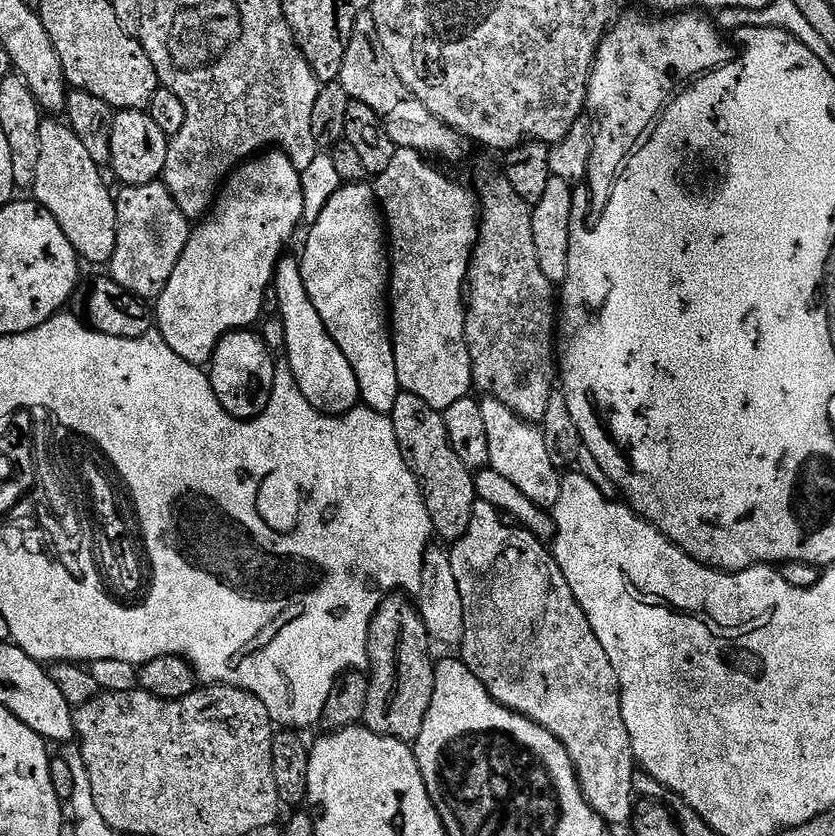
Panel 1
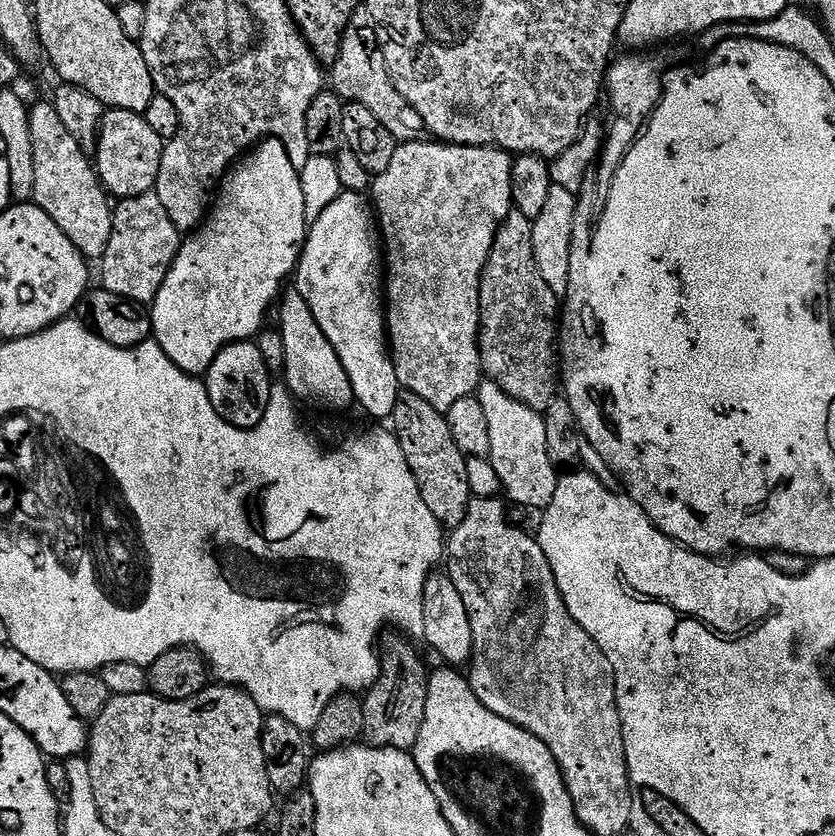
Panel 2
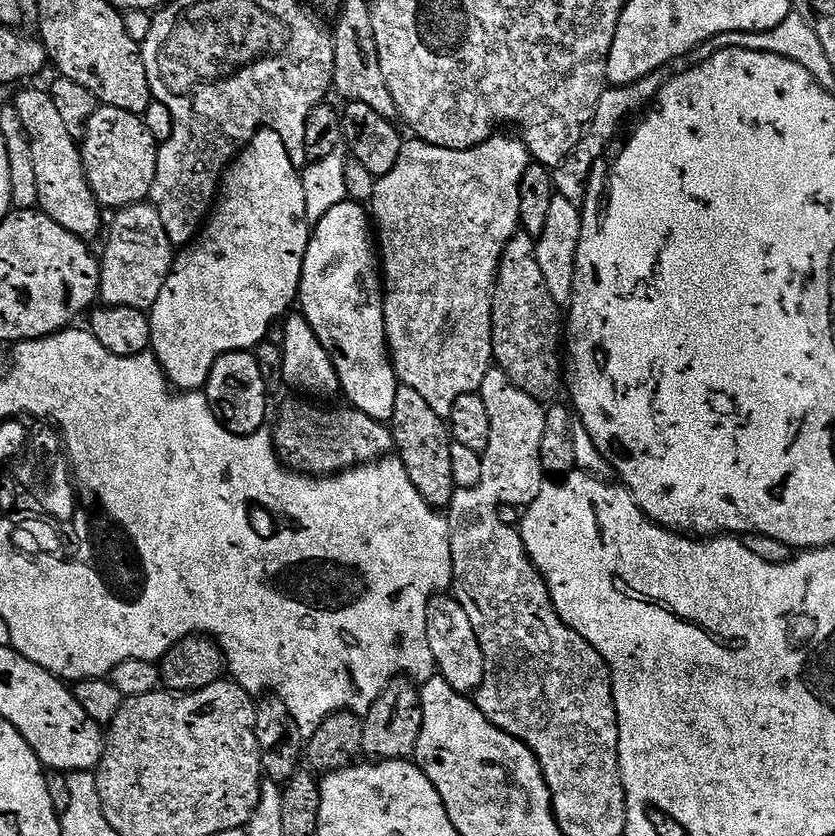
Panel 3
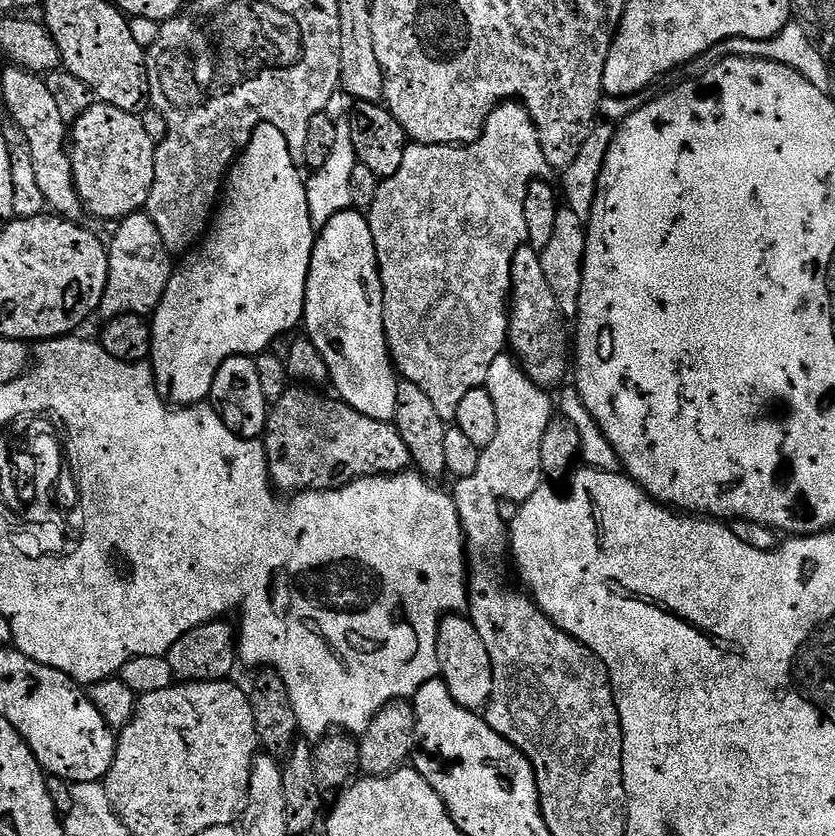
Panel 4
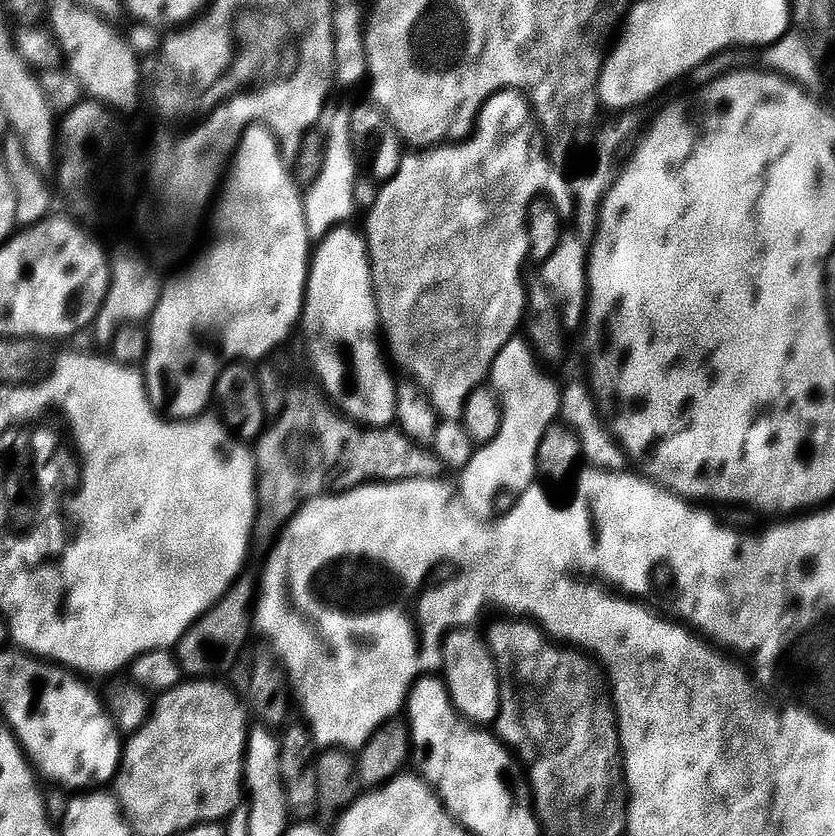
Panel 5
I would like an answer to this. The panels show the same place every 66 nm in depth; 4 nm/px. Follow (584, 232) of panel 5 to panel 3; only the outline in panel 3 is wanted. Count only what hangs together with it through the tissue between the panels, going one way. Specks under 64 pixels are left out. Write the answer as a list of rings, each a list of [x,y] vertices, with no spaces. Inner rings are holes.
[[[727,31],[726,34],[714,35],[712,38],[707,39],[706,42],[700,43],[698,46],[694,48],[694,50],[687,53],[686,56],[679,56],[678,58],[672,59],[670,62],[666,63],[664,66],[659,67],[658,70],[652,71],[645,78],[639,79],[636,83],[630,83],[619,86],[610,86],[606,88],[602,94],[602,96],[598,100],[598,107],[595,110],[594,118],[591,120],[590,124],[584,130],[584,134],[582,138],[578,142],[578,146],[575,147],[575,150],[569,154],[563,163],[559,165],[559,167],[553,169],[553,184],[556,188],[556,193],[559,196],[564,198],[569,198],[569,200],[574,201],[576,203],[581,203],[585,196],[585,190],[587,188],[588,179],[593,172],[595,171],[596,162],[603,156],[610,137],[613,136],[614,131],[617,130],[622,117],[638,110],[641,111],[646,105],[649,105],[653,100],[656,99],[658,93],[664,87],[667,87],[674,79],[675,75],[678,73],[684,73],[689,68],[696,68],[698,65],[701,65],[702,62],[709,61],[710,58],[716,54],[719,50],[722,49],[730,49],[730,45],[728,44],[720,44],[720,40],[728,40],[728,36],[737,36],[738,31]],[[708,44],[712,44],[712,56],[704,56],[704,48],[708,48]]]

